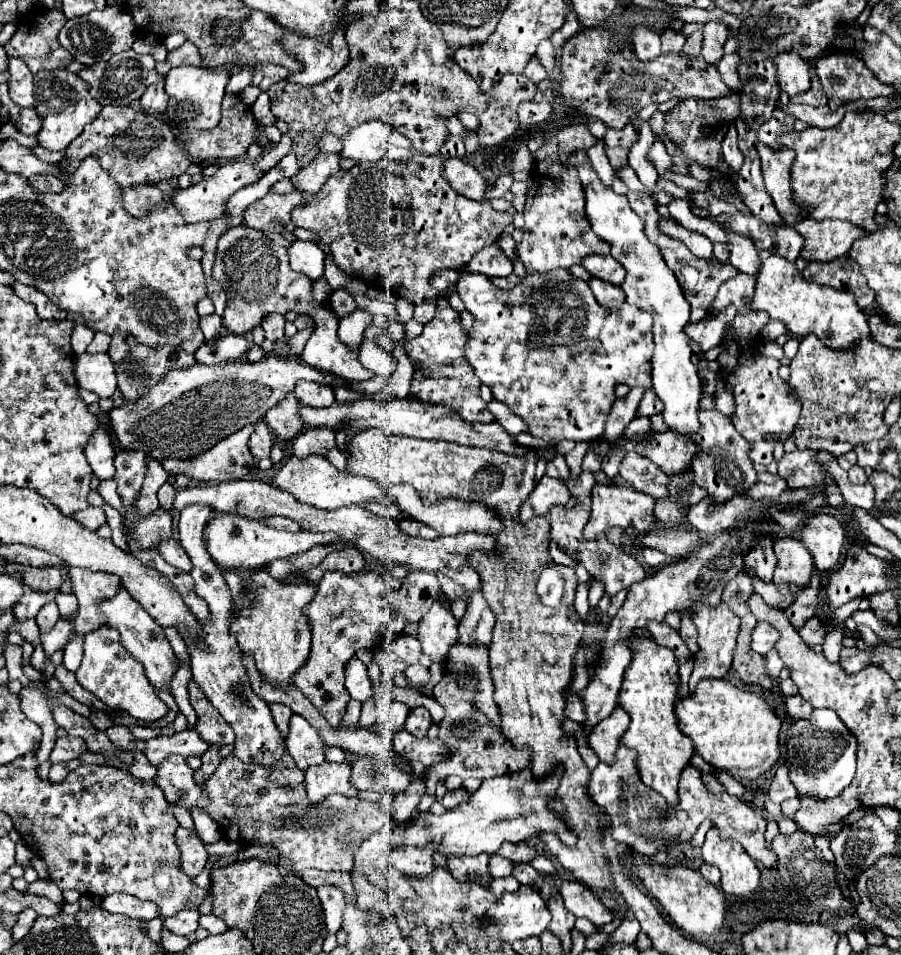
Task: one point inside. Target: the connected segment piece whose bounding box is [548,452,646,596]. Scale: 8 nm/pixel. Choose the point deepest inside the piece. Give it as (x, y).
(605, 562)

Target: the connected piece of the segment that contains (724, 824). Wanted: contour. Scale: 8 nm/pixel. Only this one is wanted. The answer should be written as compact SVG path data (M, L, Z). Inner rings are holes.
M686 766L686 770L682 770L678 796L680 796L680 802L674 808L674 814L676 814L676 828L678 828L680 834L672 836L676 842L692 840L694 832L698 830L698 826L704 820L712 820L714 826L720 828L722 838L732 838L732 840L740 842L744 846L744 850L750 854L750 858L754 858L764 868L776 868L778 856L772 852L772 848L768 846L768 842L764 838L766 818L758 810L752 810L746 802L742 802L738 796L732 796L728 792L710 794L706 790L706 786L702 784L702 780L700 780L700 772L694 766Z

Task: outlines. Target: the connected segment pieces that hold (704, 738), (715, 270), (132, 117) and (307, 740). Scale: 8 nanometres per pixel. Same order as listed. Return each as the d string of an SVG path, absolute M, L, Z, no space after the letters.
M702 680L694 694L678 700L676 718L680 730L692 738L694 750L710 766L726 770L736 780L756 780L780 758L780 718L762 696L744 692L726 680Z
M672 252L672 256L666 260L674 270L680 286L684 288L686 300L692 306L690 322L700 322L706 316L720 284L738 274L738 270L734 270L728 262L720 262L716 258L704 260L694 254L676 258L676 252Z
M106 106L100 116L92 120L76 140L72 140L72 144L66 148L66 158L60 162L60 166L64 166L66 172L70 172L72 176L76 166L86 156L96 156L102 168L110 172L110 176L122 188L178 178L192 164L184 148L180 148L180 144L170 138L170 128L160 118L154 118L142 110L120 106Z
M298 714L290 718L290 732L286 736L286 752L294 758L294 764L300 770L306 770L314 764L324 764L324 742L318 732Z

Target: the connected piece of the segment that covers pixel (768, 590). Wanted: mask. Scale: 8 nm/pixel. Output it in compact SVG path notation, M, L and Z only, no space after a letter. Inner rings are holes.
M748 574L748 576L752 578L754 592L760 594L768 606L774 606L774 608L782 608L782 610L784 610L784 608L788 608L788 606L794 602L798 590L792 590L792 594L782 594L782 592L774 586L774 582L768 582L768 584L766 584L766 582L762 582L760 578L754 578L752 574Z

